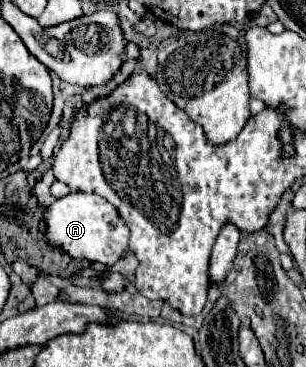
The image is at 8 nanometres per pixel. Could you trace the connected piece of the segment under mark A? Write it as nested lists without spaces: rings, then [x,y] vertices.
[[[70,192],[68,196],[54,200],[44,210],[44,222],[46,222],[44,236],[48,246],[60,248],[62,252],[78,260],[112,266],[124,256],[124,250],[128,246],[128,226],[120,218],[118,210],[98,194]]]

